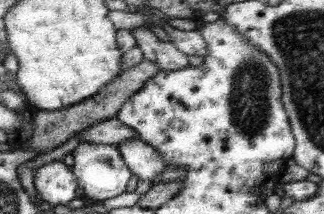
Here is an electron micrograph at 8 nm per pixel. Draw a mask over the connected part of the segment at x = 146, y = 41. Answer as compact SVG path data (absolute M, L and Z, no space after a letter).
M136 28L131 32L142 50L143 59L153 61L160 70L178 71L190 67L188 56L180 51L172 42L164 42L149 29Z

